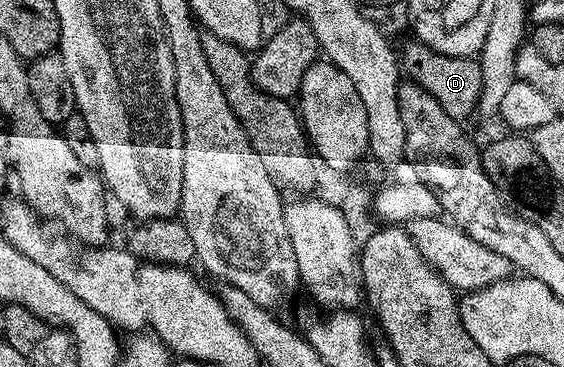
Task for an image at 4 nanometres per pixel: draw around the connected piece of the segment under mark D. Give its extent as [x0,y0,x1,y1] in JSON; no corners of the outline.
[402,41,482,121]

